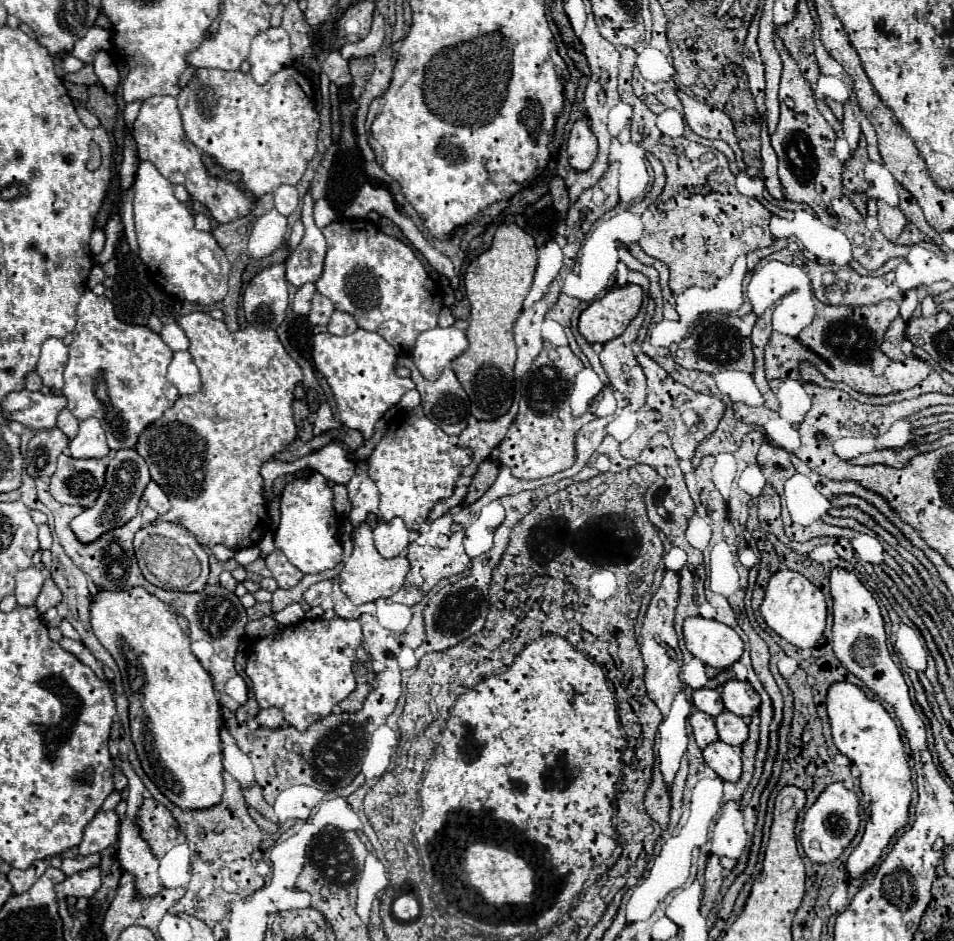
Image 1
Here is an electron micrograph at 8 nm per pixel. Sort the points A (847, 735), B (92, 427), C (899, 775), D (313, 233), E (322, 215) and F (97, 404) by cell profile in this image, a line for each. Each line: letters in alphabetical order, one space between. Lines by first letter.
A C
B
D
E
F

